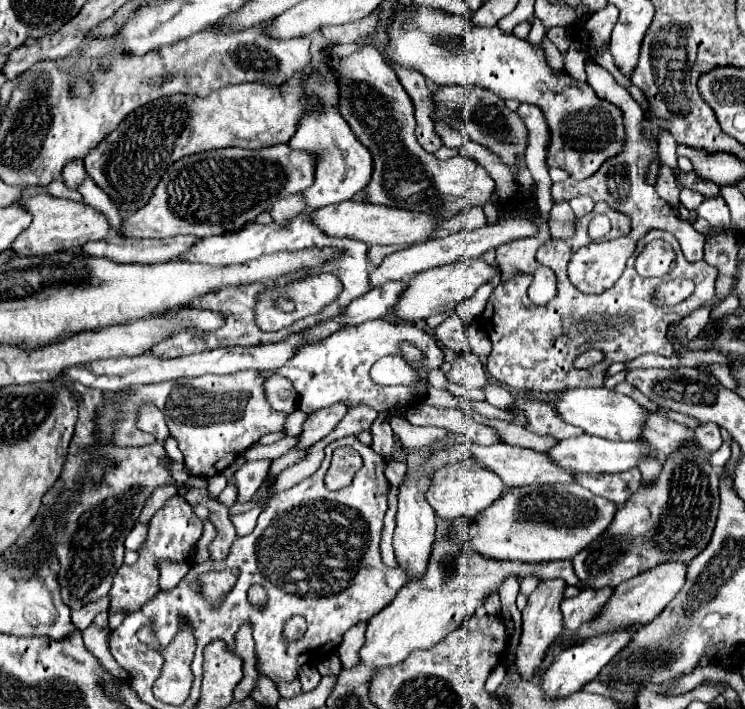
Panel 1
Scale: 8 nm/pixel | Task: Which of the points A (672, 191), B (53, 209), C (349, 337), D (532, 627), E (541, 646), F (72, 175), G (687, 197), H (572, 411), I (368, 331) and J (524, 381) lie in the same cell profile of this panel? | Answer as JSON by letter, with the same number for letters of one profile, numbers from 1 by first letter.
{"A":1,"B":2,"C":3,"D":4,"E":4,"F":5,"G":6,"H":7,"I":3,"J":8}

